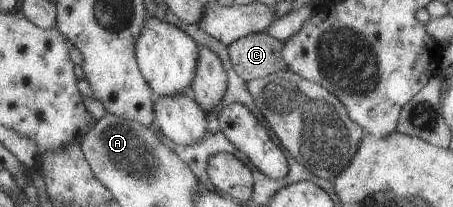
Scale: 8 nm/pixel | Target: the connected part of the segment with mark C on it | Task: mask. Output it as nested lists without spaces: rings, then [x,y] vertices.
[[[251,33],[227,45],[227,52],[235,74],[243,82],[263,78],[287,66],[281,60],[283,41],[266,33]]]

